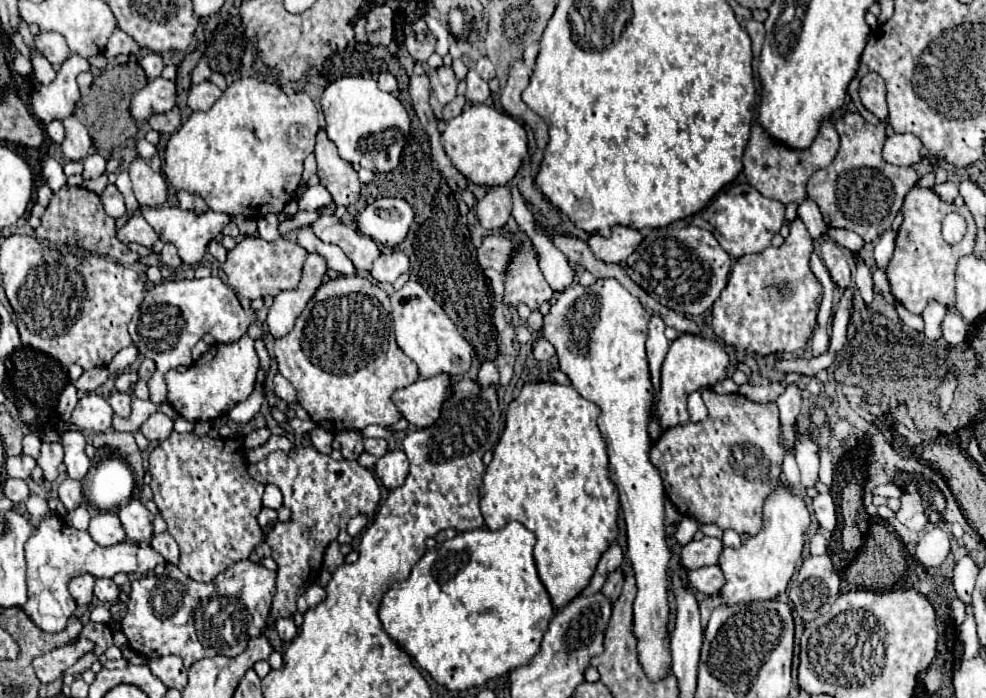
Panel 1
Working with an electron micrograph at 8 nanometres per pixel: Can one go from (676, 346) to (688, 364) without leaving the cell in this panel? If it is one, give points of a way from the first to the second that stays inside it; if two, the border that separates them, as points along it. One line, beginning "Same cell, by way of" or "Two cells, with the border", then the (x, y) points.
Same cell, by way of (687, 353)

